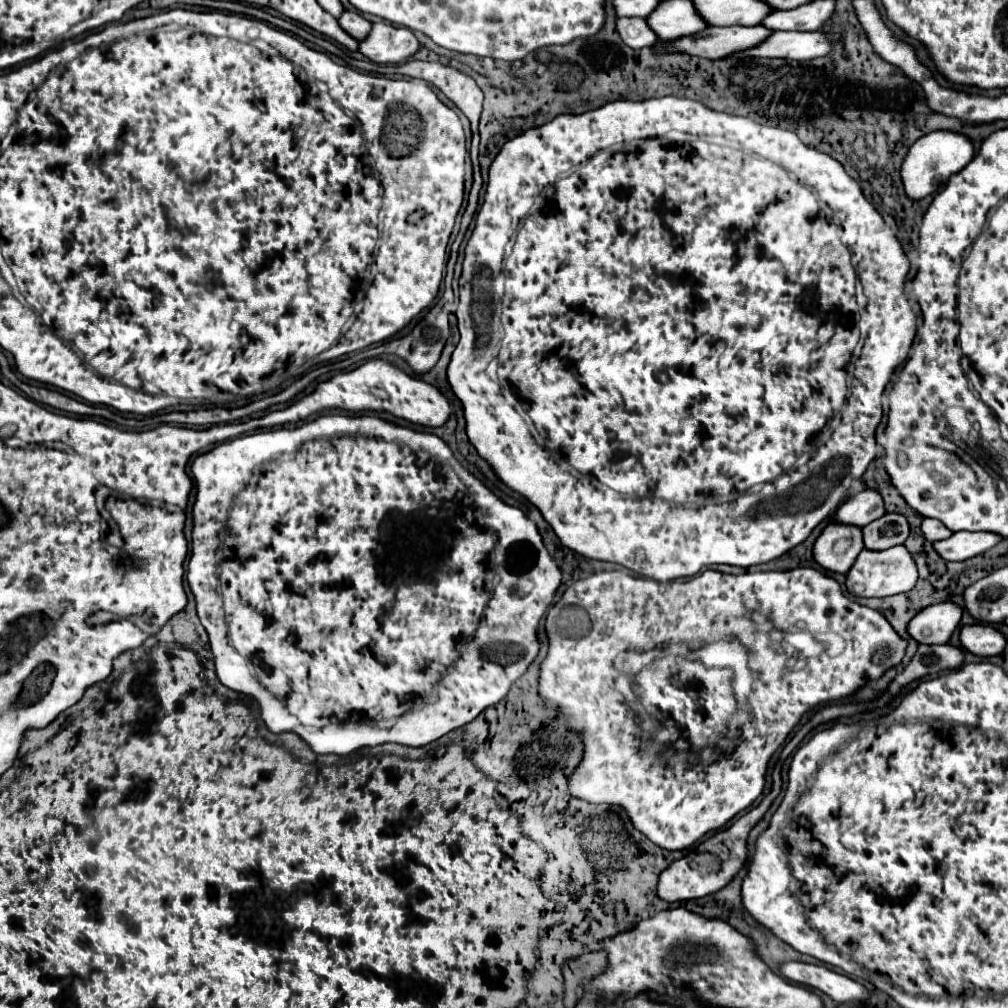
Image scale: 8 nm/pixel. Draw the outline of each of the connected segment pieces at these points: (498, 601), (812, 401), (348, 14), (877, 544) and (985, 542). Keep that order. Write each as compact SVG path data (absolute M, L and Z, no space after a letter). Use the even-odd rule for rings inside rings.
M363 414L363 415L355 415L355 416L358 416L358 417L349 417L349 415L321 415L321 417L317 417L317 419L315 419L315 421L311 421L311 423L305 423L305 425L301 425L301 427L295 427L295 429L275 429L275 431L263 431L263 433L253 433L253 435L245 435L245 437L239 437L239 439L233 439L233 441L225 441L225 443L221 443L221 445L217 445L217 447L215 447L215 449L211 449L211 451L207 451L207 453L203 453L203 455L197 455L197 457L195 457L195 461L193 461L193 463L191 463L191 477L193 477L193 483L195 483L195 489L197 489L197 493L195 493L195 503L193 503L193 531L191 531L191 559L189 559L189 567L187 567L187 575L185 575L185 577L187 577L187 583L189 583L189 587L191 587L191 593L193 593L193 595L195 595L195 605L197 605L197 615L199 615L199 619L201 619L201 625L203 625L203 627L205 627L205 631L207 631L207 635L209 635L209 647L211 647L211 653L213 653L213 663L215 663L215 673L217 673L217 679L219 679L219 683L221 683L221 685L225 685L225 687L227 687L227 689L233 689L233 691L237 691L237 693L243 693L243 695L247 695L247 697L251 697L251 699L255 699L255 703L257 703L257 705L259 705L259 711L261 711L261 719L263 719L263 723L265 723L265 725L267 725L267 729L269 729L269 731L271 731L271 733L275 733L275 735L279 735L279 733L289 733L289 731L291 731L291 733L297 733L297 735L299 735L299 737L301 737L301 739L303 739L303 741L305 741L305 743L307 743L307 745L309 745L309 749L311 749L311 751L313 751L313 753L317 753L317 755L339 755L339 757L347 757L347 755L351 755L351 753L355 753L355 751L359 751L359 749L363 749L363 747L377 747L377 745L383 745L383 743L399 743L399 745L409 745L409 747L423 747L423 745L429 745L429 743L433 743L433 741L437 741L437 739L439 739L439 737L443 737L443 735L447 735L447 733L451 733L451 731L455 731L455 729L459 729L459 727L463 727L463 725L467 725L467 723L471 723L471 721L473 721L473 719L475 719L475 717L477 717L477 715L479 715L479 713L481 713L481 711L485 711L485 709L487 709L487 707L493 707L493 705L495 705L495 703L499 703L499 701L501 701L501 699L503 699L503 697L505 697L505 695L507 695L507 693L509 693L509 689L511 689L511 685L513 685L513 683L515 683L515 681L517 681L517 679L519 679L519 677L521 677L521 675L523 675L523 673L525 673L525 671L527 671L527 667L529 667L529 665L531 665L531 661L533 661L533 659L535 659L535 657L537 657L537 653L539 653L539 637L537 637L537 631L539 631L539 621L541 621L541 619L543 619L543 615L545 615L545 611L547 611L547 607L549 607L549 605L551 605L551 601L553 601L553 597L555 597L555 593L557 593L557 589L559 589L559 585L561 585L561 569L559 569L559 567L557 567L557 563L555 563L555 561L553 561L553 559L551 559L551 555L549 555L549 551L547 551L547 549L545 549L545 545L543 545L543 540L542 540L542 537L541 537L541 535L540 535L540 533L539 533L539 531L538 531L538 528L537 528L537 525L535 525L535 523L533 523L533 521L531 521L531 519L529 519L529 517L528 517L528 516L527 516L527 515L526 515L526 512L525 512L525 509L524 509L524 511L523 511L523 510L522 510L522 509L521 509L521 508L520 508L520 507L517 507L517 506L511 506L511 507L509 507L509 505L507 505L507 503L503 503L503 501L501 501L501 499L499 499L499 497L497 497L497 495L495 495L495 493L491 493L491 491L489 491L489 489L487 489L487 487L485 487L485 485L481 485L481 481L479 481L479 479L477 479L477 477L475 477L475 475L471 475L471 473L469 473L469 471L467 471L467 469L465 469L465 467L463 467L463 465L461 465L461 463L459 463L459 461L457 461L457 459L455 459L455 455L453 455L453 451L451 451L451 449L449 449L449 445L447 445L447 443L445 443L445 441L443 441L443 439L439 439L439 437L437 437L437 435L431 435L431 433L419 433L419 431L415 431L415 430L414 430L414 429L413 429L413 428L411 428L411 427L410 427L410 426L402 426L402 425L399 425L399 424L395 424L395 423L391 423L391 421L383 421L383 419L379 419L379 417L378 417L378 416L377 416L377 415L376 415L376 414L367 414L367 415L364 415L364 414ZM409 489L423 489L423 497L409 497ZM461 517L463 517L463 543L461 543L461 541L457 541L457 537L459 537L459 533L461 533L461 531L459 531L459 529L461 529ZM225 525L227 525L227 527L229 527L229 531L227 531L227 533L225 533L225 537L223 537L223 539L219 539L219 531L221 531L221 529L223 529L223 527L225 527ZM459 543L461 543L461 545L463 545L463 553L461 553L461 555L463 555L463 557L459 557L459 555L457 555L457 557L455 557L455 553L453 553L453 549L455 549L455 547L457 547L457 545L459 545ZM515 585L523 585L523 595L521 595L521 593L519 593L519 589L517 589L517 591L515 591ZM251 661L253 661L253 663L255 663L255 665L259 665L259 667L261 667L261 671L263 671L263 673L261 673L261 675L269 675L269 679L267 679L267 685L265 685L265 687L267 687L267 689L269 689L269 691L275 691L275 693L277 693L277 695L275 695L275 693L273 693L273 695L271 695L271 693L269 693L269 691L267 691L267 689L265 689L265 687L261 687L261 685L259 685L259 683L261 683L261 675L259 675L259 679L255 679L255 675L253 675L253 663L251 663ZM377 723L383 723L383 725L391 725L391 727L389 727L389 729L379 729L379 727L377 727Z
M657 97L657 99L647 99L647 101L611 101L611 103L607 103L607 105L603 105L603 107L599 107L599 109L593 109L593 111L587 111L587 113L583 113L583 115L559 115L559 117L555 117L555 119L553 119L553 121L551 121L551 123L545 123L545 125L541 125L541 127L535 127L535 129L529 129L529 131L525 131L525 133L521 133L521 135L519 135L519 137L515 137L515 139L509 139L509 141L507 141L507 143L505 143L505 145L503 145L503 147L501 147L501 151L499 151L499 155L497 155L497 157L495 157L495 161L493 161L493 163L491 163L491 169L489 169L489 179L487 179L487 193L485 193L485 201L483 201L483 205L481 205L481 209L479 209L479 211L478 211L478 213L477 213L477 216L476 216L476 218L475 218L475 227L474 227L474 229L473 229L473 232L472 232L472 235L471 235L471 237L470 237L470 239L469 239L469 241L468 241L468 243L467 243L467 249L465 249L465 254L464 254L464 261L463 261L463 265L462 265L462 273L461 273L461 281L459 281L459 307L457 307L457 319L459 319L459 333L461 333L461 341L459 341L459 345L457 345L457 347L455 347L455 351L453 351L453 355L451 355L451 363L449 363L449 367L447 367L447 381L449 381L449 385L451 385L451 389L453 389L453 393L455 393L455 395L457 395L457 397L459 397L459 399L461 399L461 403L463 403L463 409L465 409L465 421L467 421L467 435L469 435L469 441L471 441L471 443L473 443L473 447L475 447L475 449L477 449L477 453L479 453L479 455L481 455L481 457L483 457L483 459L485 459L485 461L487 461L487 463L489 463L489 465L491 465L491 467L493 467L493 471L495 471L495 473L497 473L497 475L499 475L499 479L501 479L501 481L503 481L503 483L505 483L505 485L507 485L507 487L511 487L511 489L513 489L513 491L517 491L517 493L521 493L521 495L523 495L523 497L527 497L527 501L529 501L529 503L533 503L533 505L535 505L535 507L537 507L537 509L539 509L539 511L541 511L541 515L543 515L543 519L545 519L545 521L547 521L547 523L549 523L549 525L551 525L551 529L553 529L553 531L555 531L555 535L557 535L557 537L559 537L559 541L561 541L561 545L565 545L565 547L569 547L569 549L573 549L573 551L575 551L575 553L579 553L579 555L583 555L583 557L589 557L589 559L597 559L597 561L609 561L609 563L617 563L617 565L623 565L623 567L627 567L627 569L631 569L631 571L635 571L635 573L639 573L639 575L643 575L643 577L651 577L651 579L657 579L657 581L671 581L671 579L679 579L679 577L691 577L691 575L695 575L695 573L697 573L697 571L699 571L699 569L701 569L701 567L707 567L707 565L721 565L721 563L723 563L723 565L735 565L735 567L751 567L751 565L759 565L759 563L767 563L767 561L771 561L771 559L777 559L777 557L781 557L781 555L783 555L783 553L787 553L787 551L789 551L789 549L793 549L793 547L795 547L795 545L799 545L799 543L801 543L801 541L805 541L805 539L807 539L807 537L809 537L809 533L811 533L811 531L813 531L813 529L815 529L815 527L817 527L817 525L819 525L819 523L821 523L821 521L823 521L823 519L827 519L827 517L829 517L829 515L831 515L831 513L833 513L833 511L835 511L835 507L837 507L837 503L839 503L839 501L841 501L841 497L843 497L843 495L845 495L845 493L847 493L847 491L849 491L849 487L851 487L851 481L853 481L853 479L861 479L861 475L863 475L863 473L865 473L865 469L867 469L867 465L869 465L869 463L871 463L871 461L873 461L873 459L875 459L875 451L877 451L877 445L875 445L875 429L877 429L877 425L879 425L879 423L881 423L881 417L883 417L883 409L881 409L881 395L883 395L883 391L885 391L885 385L887 385L887 383L889 383L889 381L891 381L891 377L893 377L893 373L895 373L895 369L897 369L897 367L899 367L899 365L901 365L901 363L903 363L903 361L905 361L905 357L907 357L907 353L909 353L909 347L911 347L911 343L913 343L913 337L915 337L915 313L913 313L913 311L911 311L911 307L909 307L909 301L907 301L907 295L905 295L905 277L907 277L907 271L909 271L909 259L907 259L907 257L905 257L905 253L903 253L903 249L901 249L901 245L899 245L899 241L897 241L897 237L895 237L895 235L893 235L893 231L891 231L891 229L889 229L889 227L887 227L887 225L885 225L885 221L883 221L883 217L881 217L881 215L879 215L879 213L877 213L877 211L875 211L875 207L873 207L873 205L871 205L871 203L869 203L869 201L867 201L867 199L865 199L865 195L863 195L863 193L861 193L861 187L859 187L859 183L857 183L857 181L853 181L853 179L851 179L851 177L849 177L849 175L847 175L847 173L845 173L845 169L843 169L843 165L841 165L841 163L839 163L839 161L835 161L835 159L833 159L833 157L829 157L829 155L825 155L825 153L821 153L821 151L815 151L815 149L811 149L811 147L805 147L805 145L803 145L803 143L801 143L801 141L799 141L799 137L797 137L797 135L795 135L795 133L793 133L793 131L785 131L785 129L779 129L779 127L777 127L777 126L772 126L772 125L771 125L771 123L759 123L759 121L755 121L755 119L747 119L747 117L735 117L735 115L727 115L727 113L719 113L719 111L713 111L713 109L709 109L709 107L705 107L705 105L701 105L701 103L699 103L699 101L691 101L691 99L681 99L681 97ZM515 233L517 233L517 243L515 243L515 249L513 249L513 253L511 253L511 237L513 237L513 235L515 235ZM483 277L485 277L485 279L487 279L487 281L485 281L485 285L481 285L481 279L483 279ZM497 295L499 295L499 297L503 297L503 315L501 315L501 323L503 323L503 331L505 331L505 333L503 333L503 339L501 339L501 351L499 351L499 357L497 357L497 359L493 359L493 360L492 360L492 361L490 361L490 362L489 362L489 363L488 363L488 369L487 369L487 361L489 361L489 347L493 347L493 345L497 345L497 343L499 343L499 341L495 341L495 333L499 333L499 329L497 329L497 323L499 323L499 313L497 313L497 303L491 303L491 301L489 301L489 299L497 299ZM847 377L855 377L855 383L853 383L853 387L851 387L851 393L849 393L849 397L847 397ZM845 399L847 399L847 405L845 405L845 409L843 409L843 413L841 413L841 425L839 425L839 427L837 427L837 429L835 429L835 431L833 431L833 433L831 433L831 437L829 437L829 439L827 439L827 443L823 443L823 445L821 445L821 447L819 447L819 449L817 449L817 453L815 453L815 455L813 455L813 457L811 457L811 459L809 459L809 461L807 461L807 463L805 463L805 465L799 465L799 467L793 467L793 465L797 465L797 459L799 459L799 457L801 457L801 455L803 455L803 453L805 453L805 449L807 449L807 445L811 445L811 443L813 443L813 439L815 439L815 437L817 437L817 433L819 433L819 431L821 431L821 429L823 429L823 427L825 427L825 425L827 425L827 423L829 423L829 421L833 421L833 419L835 419L835 417L837 417L837 413L839 413L839 411L841 411L841 407L843 407L843 403L845 403ZM605 485L607 485L607 487L609 487L609 489L613 489L613 491L617 491L617 493L621 493L621 495L623 495L623 497L627 497L627 499L605 499ZM759 501L763 501L763 511L755 511L755 513L757 513L757 515L751 515L751 517L747 517L747 515L749 515L749 513L751 513L751 511L753 511L753 507L755 507L755 503L759 503Z
M343 11L337 21L339 21L341 29L347 31L347 33L349 33L353 39L357 39L357 41L361 41L363 37L367 37L367 33L369 33L369 29L371 29L371 23L369 23L367 19L363 19L363 17L361 17L359 13L355 13L355 11Z
M885 513L883 517L875 519L863 531L863 543L869 551L883 551L895 545L903 545L909 535L909 525L903 515Z
M959 531L959 533L953 533L953 537L949 537L949 539L935 541L933 545L935 545L935 551L939 553L939 557L943 557L945 561L967 561L967 559L991 549L999 541L1001 541L1001 537L995 533Z

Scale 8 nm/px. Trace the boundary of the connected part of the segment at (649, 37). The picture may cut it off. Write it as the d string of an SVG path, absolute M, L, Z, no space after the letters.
M629 17L629 19L617 19L615 29L619 33L619 37L623 39L625 45L629 45L631 49L643 49L643 47L651 47L657 41L657 35L649 29L647 21L641 17Z

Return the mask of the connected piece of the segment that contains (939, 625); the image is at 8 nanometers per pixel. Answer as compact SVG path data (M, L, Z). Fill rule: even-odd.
M951 601L929 605L907 623L907 633L917 643L943 645L957 629L961 615L963 609Z

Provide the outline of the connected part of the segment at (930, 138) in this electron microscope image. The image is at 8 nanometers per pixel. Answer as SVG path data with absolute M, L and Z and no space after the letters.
M933 131L925 137L921 137L919 141L915 141L915 145L911 145L903 165L901 165L901 181L903 181L903 189L905 195L913 201L923 199L931 193L935 193L941 185L947 183L947 179L955 173L959 173L971 159L973 159L973 145L965 135L959 133L949 133L949 131Z

